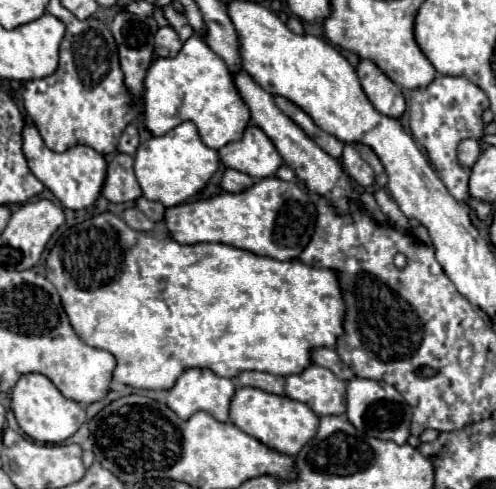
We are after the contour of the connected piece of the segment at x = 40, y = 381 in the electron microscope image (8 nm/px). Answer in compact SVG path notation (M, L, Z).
M28 373L16 383L16 387L12 389L12 411L20 429L40 443L62 443L70 439L82 423L86 423L86 413L82 405L66 399L54 387L54 383L40 373Z

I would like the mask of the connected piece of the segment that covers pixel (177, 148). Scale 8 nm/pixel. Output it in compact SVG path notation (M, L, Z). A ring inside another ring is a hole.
M182 123L170 133L150 137L134 155L134 173L142 187L142 193L150 201L160 201L166 207L174 207L194 193L198 193L218 169L218 151L206 147L196 131L194 123Z

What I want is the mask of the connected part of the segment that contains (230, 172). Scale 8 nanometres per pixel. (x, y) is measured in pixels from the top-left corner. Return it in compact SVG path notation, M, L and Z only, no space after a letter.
M226 169L224 177L222 177L222 189L230 191L230 193L240 193L240 191L248 189L250 185L254 185L254 179L236 169Z

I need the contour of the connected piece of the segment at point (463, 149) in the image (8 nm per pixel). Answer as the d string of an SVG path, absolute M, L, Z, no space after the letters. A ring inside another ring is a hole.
M464 139L458 145L458 159L464 167L472 167L480 155L480 143L476 139Z

